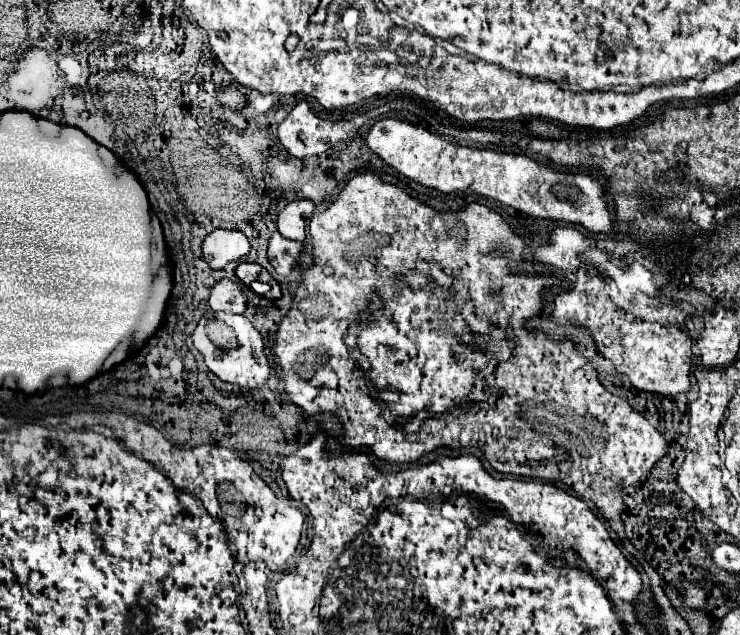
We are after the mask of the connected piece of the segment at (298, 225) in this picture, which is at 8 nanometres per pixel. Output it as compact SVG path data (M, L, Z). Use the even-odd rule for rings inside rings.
M293 201L289 203L277 219L277 229L283 237L287 239L295 239L295 241L305 241L305 221L311 219L315 211L315 203L313 201Z

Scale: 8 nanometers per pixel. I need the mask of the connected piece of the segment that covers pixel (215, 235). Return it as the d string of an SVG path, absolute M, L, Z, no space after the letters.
M215 229L205 237L201 249L211 269L225 269L227 263L239 261L241 257L245 257L251 251L251 245L241 231Z

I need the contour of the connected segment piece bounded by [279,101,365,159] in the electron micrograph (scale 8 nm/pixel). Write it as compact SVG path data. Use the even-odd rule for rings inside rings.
M301 101L291 113L289 117L279 125L279 141L281 145L293 155L293 157L311 157L311 155L319 155L319 153L325 153L327 149L331 149L335 143L339 141L345 141L345 139L353 139L359 131L359 127L363 125L365 121L325 121L325 119L319 119L305 101Z

